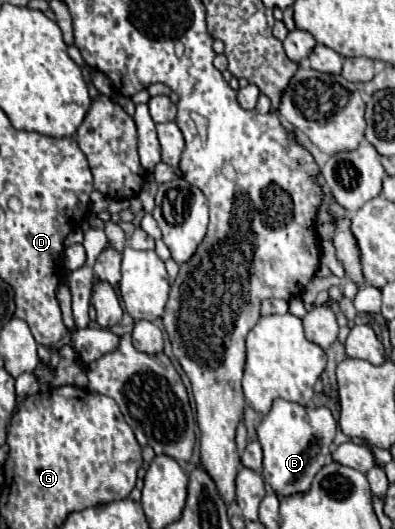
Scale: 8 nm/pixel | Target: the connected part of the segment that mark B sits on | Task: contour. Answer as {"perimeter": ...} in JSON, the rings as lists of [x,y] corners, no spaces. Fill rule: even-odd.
{"perimeter":[[[276,399],[270,413],[258,425],[258,441],[264,451],[264,479],[276,491],[276,495],[294,495],[300,491],[308,491],[314,475],[324,467],[326,457],[330,453],[332,439],[336,435],[336,421],[326,407],[304,407],[300,403],[290,403],[284,399]],[[312,443],[318,443],[318,449],[312,449]]]}

